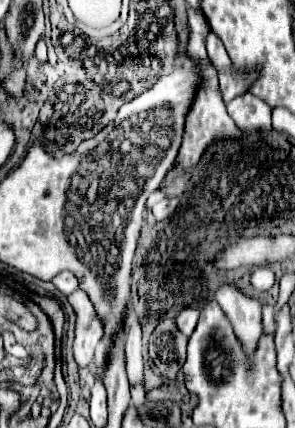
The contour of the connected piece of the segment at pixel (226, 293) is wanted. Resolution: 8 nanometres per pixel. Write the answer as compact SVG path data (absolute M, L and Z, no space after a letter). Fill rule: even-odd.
M234 284L218 288L216 300L224 310L224 314L228 316L244 354L256 352L258 340L262 336L260 302L250 296L244 296Z

